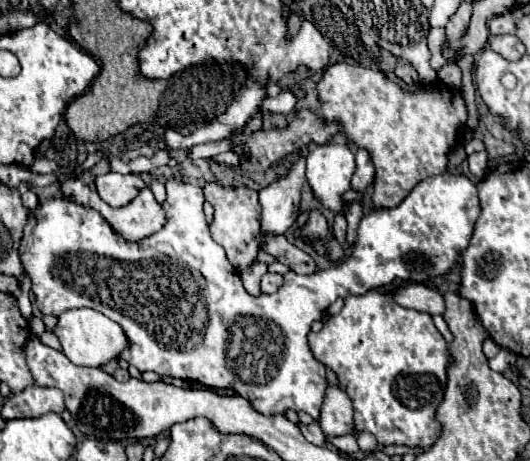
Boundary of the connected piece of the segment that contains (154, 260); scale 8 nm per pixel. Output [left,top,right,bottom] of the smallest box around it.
[19,171,481,419]

